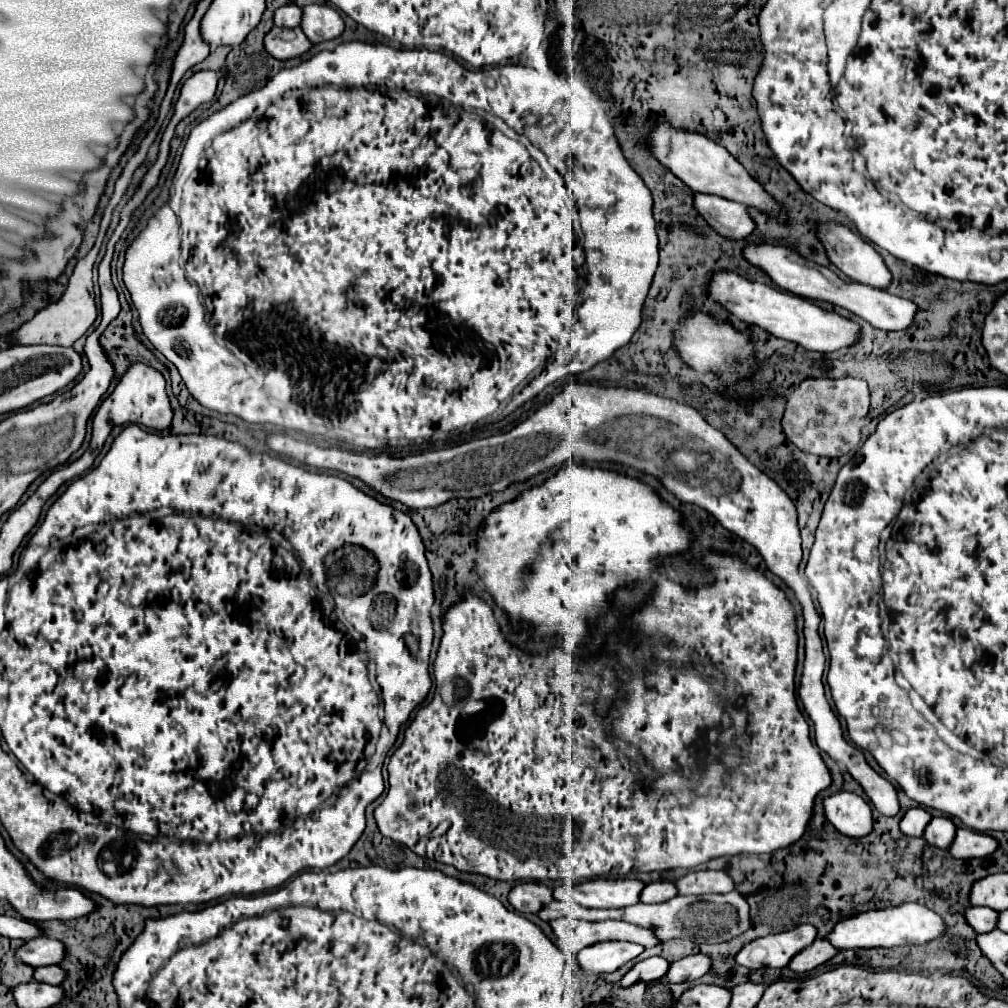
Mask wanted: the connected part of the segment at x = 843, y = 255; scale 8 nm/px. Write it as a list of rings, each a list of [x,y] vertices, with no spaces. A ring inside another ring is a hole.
[[[827,224],[827,226],[821,226],[819,228],[819,238],[821,242],[825,244],[827,248],[827,254],[829,254],[829,260],[843,272],[847,274],[851,280],[855,282],[861,282],[861,284],[869,284],[873,288],[879,288],[879,290],[887,290],[891,286],[891,272],[889,268],[885,266],[883,258],[877,254],[877,250],[863,242],[857,234],[853,234],[849,228],[845,226],[837,226],[837,224]]]

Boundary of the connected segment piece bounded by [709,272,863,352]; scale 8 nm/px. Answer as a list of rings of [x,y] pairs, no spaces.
[[[717,272],[711,280],[709,294],[715,300],[719,300],[721,304],[725,304],[739,320],[757,324],[757,326],[765,328],[769,334],[783,338],[783,340],[791,340],[795,344],[801,344],[807,350],[835,352],[841,348],[849,348],[861,340],[863,330],[851,318],[845,318],[833,310],[815,306],[813,302],[809,302],[801,296],[775,290],[767,284],[749,282],[741,276],[737,276],[735,272]]]

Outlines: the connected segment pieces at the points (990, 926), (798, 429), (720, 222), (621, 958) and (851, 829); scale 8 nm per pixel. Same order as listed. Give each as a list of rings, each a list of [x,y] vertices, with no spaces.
[[[967,908],[967,922],[977,934],[987,934],[995,930],[999,912],[991,908]]]
[[[855,378],[843,380],[803,380],[787,398],[783,414],[783,432],[787,440],[805,454],[839,458],[859,444],[859,420],[869,410],[867,382]]]
[[[697,192],[695,208],[715,232],[729,240],[747,240],[755,232],[755,220],[743,204]]]
[[[597,942],[579,952],[579,964],[589,974],[607,974],[619,970],[629,960],[637,958],[645,948],[633,942]]]
[[[837,792],[823,800],[827,820],[849,838],[863,838],[873,830],[871,806],[851,792]]]

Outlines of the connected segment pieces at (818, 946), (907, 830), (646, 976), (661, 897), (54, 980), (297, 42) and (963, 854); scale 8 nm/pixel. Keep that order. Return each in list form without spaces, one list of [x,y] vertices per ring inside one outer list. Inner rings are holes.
[[[817,938],[807,950],[803,950],[803,954],[797,954],[793,958],[793,962],[789,964],[789,968],[793,972],[809,972],[813,968],[817,968],[819,964],[831,960],[835,954],[839,954],[839,950],[825,938]]]
[[[911,808],[901,818],[901,832],[907,836],[923,836],[925,826],[931,822],[931,814],[923,808]]]
[[[653,956],[653,958],[647,958],[643,962],[637,962],[621,980],[623,986],[631,986],[635,982],[653,982],[653,980],[659,980],[667,974],[669,970],[669,962],[661,956]]]
[[[655,882],[647,884],[641,896],[641,902],[667,902],[671,896],[677,896],[677,888],[673,882]]]
[[[43,966],[35,970],[35,980],[47,982],[47,984],[63,984],[67,980],[67,970],[59,966]]]
[[[273,28],[265,36],[265,50],[277,60],[291,60],[301,58],[311,50],[311,40],[303,34],[303,30],[287,30],[287,28]]]
[[[959,828],[949,852],[955,858],[963,858],[963,860],[965,858],[985,858],[985,856],[993,854],[997,850],[997,846],[999,846],[999,842],[989,834],[981,834],[981,832],[969,830],[969,828]]]

